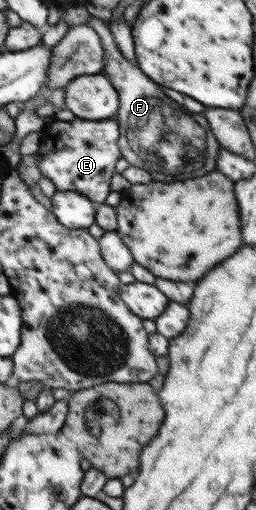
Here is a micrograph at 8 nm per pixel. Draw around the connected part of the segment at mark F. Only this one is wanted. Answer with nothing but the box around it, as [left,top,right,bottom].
[87,16,221,183]

